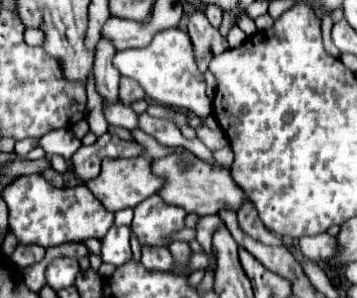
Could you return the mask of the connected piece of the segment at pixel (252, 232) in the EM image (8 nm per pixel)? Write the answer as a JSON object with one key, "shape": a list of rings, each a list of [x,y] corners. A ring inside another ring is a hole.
{"shape":[[[246,196],[242,206],[238,208],[238,224],[242,228],[244,234],[248,234],[250,238],[262,242],[262,244],[268,244],[268,246],[284,246],[284,242],[274,236],[264,224],[262,220],[258,220],[258,212],[254,208],[254,202]]]}

